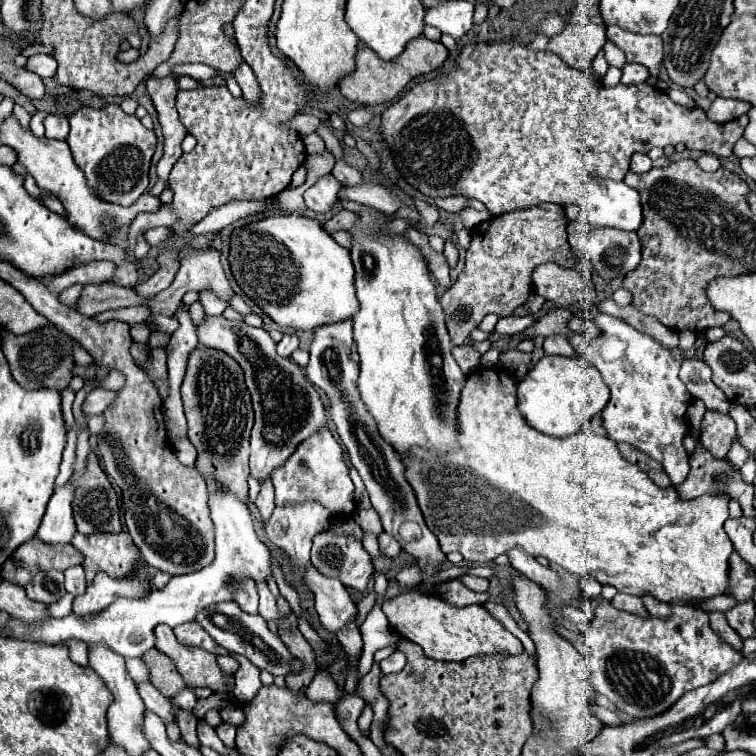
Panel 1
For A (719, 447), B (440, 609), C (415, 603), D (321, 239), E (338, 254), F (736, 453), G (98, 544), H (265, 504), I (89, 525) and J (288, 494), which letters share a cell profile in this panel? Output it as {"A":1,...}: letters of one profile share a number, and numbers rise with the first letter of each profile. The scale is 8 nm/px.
{"A":1,"B":2,"C":2,"D":3,"E":3,"F":4,"G":5,"H":6,"I":7,"J":8}

